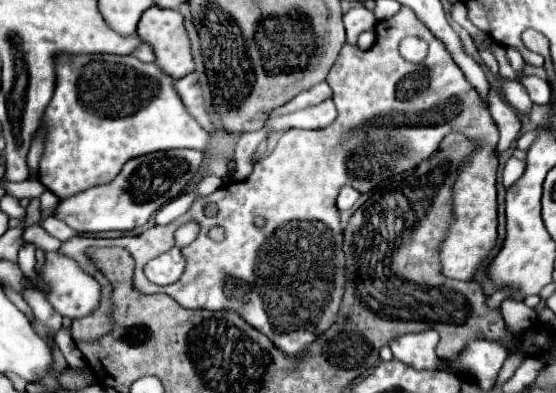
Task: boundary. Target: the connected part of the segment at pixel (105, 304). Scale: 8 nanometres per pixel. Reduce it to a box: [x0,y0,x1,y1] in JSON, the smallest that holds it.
[71,274,111,340]

